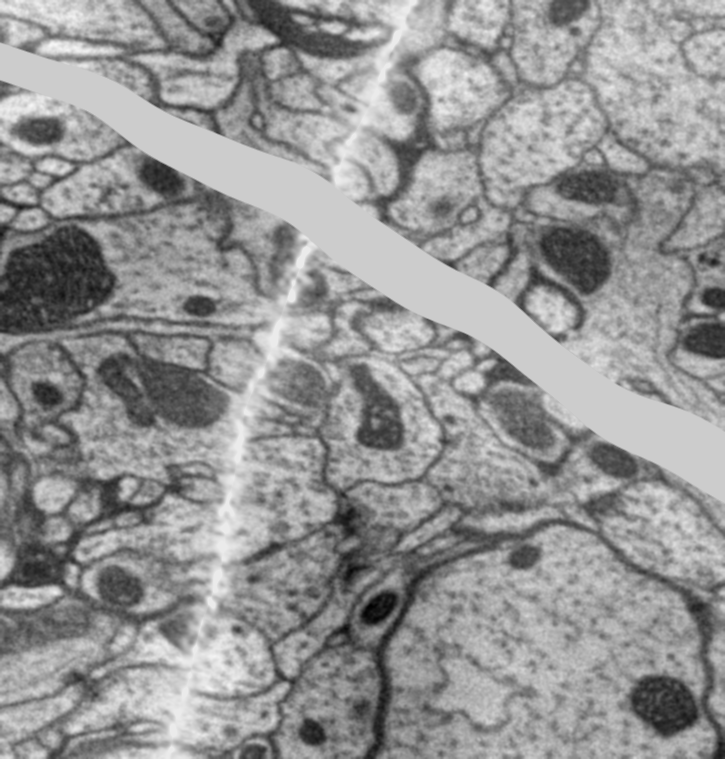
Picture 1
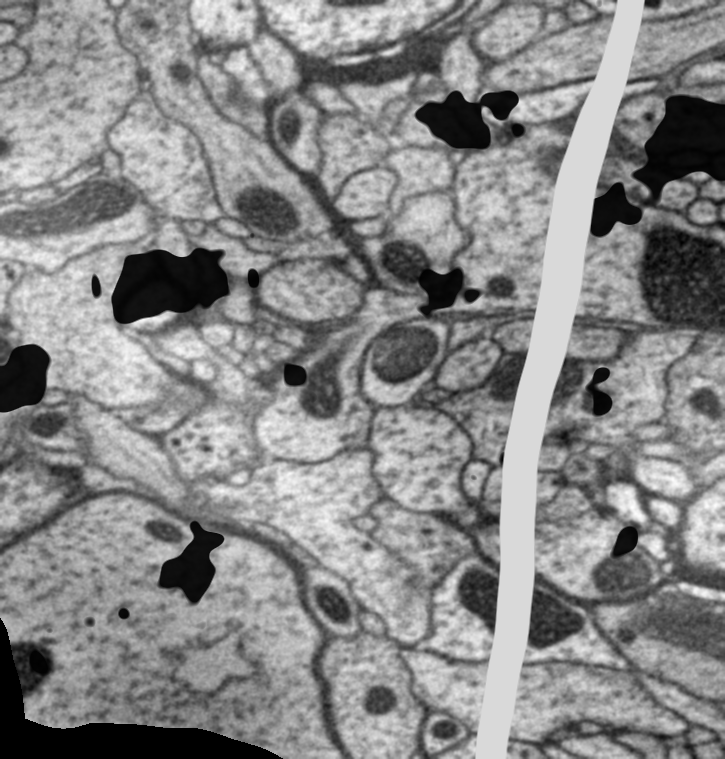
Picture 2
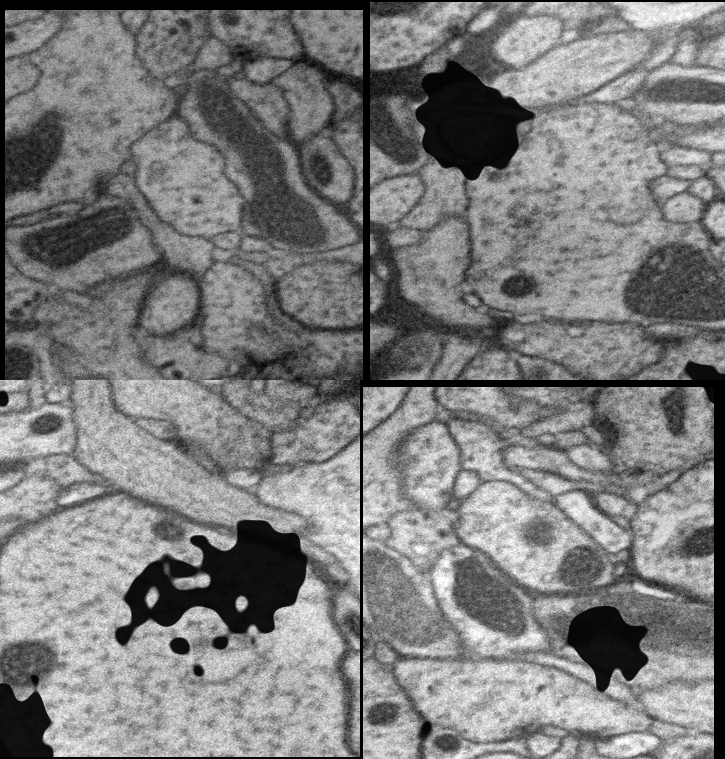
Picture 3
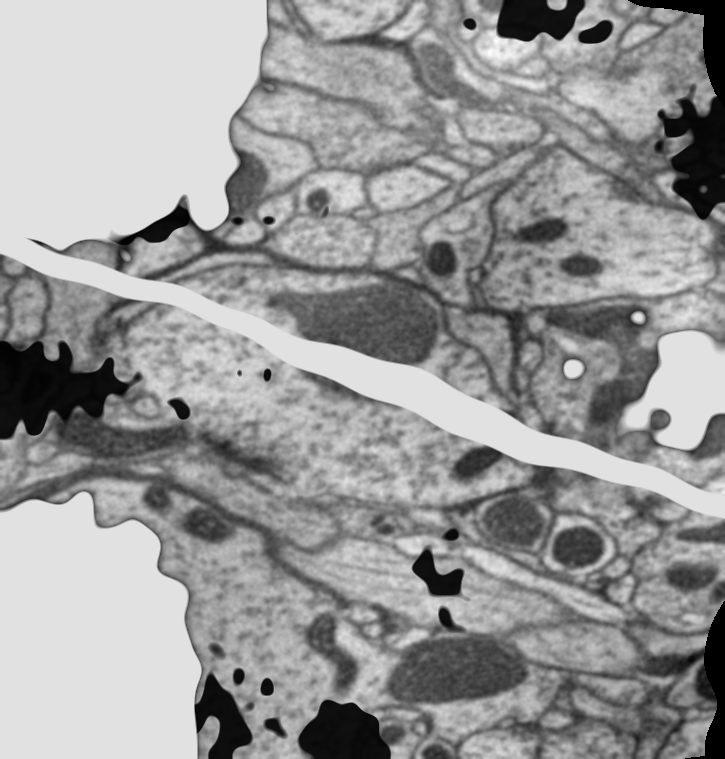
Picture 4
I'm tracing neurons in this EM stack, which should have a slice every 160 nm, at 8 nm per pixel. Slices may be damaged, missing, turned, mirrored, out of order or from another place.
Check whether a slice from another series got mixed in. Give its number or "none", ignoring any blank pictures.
none

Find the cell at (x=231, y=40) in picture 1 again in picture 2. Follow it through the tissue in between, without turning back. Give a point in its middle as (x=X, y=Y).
(x=559, y=103)

